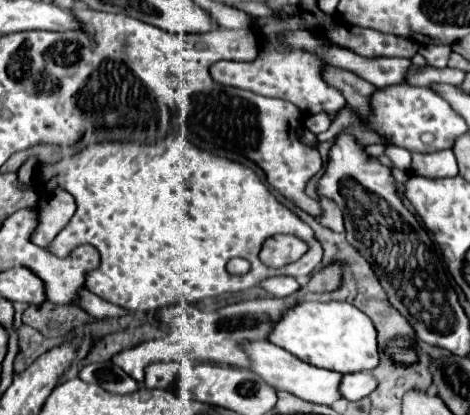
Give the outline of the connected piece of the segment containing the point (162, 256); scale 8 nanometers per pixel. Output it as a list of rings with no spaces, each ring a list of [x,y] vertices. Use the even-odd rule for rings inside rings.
[[[171,134],[163,140],[157,140],[153,144],[139,144],[139,142],[99,142],[99,144],[89,144],[87,148],[83,148],[81,152],[73,154],[71,158],[63,158],[55,164],[55,172],[57,172],[57,184],[59,188],[67,190],[73,198],[75,198],[75,204],[77,204],[77,212],[73,214],[71,218],[71,224],[67,224],[55,238],[53,242],[47,246],[47,252],[59,256],[59,258],[65,258],[73,248],[81,246],[81,244],[91,244],[99,250],[101,254],[101,266],[97,270],[93,270],[93,274],[89,274],[85,286],[89,292],[93,292],[95,296],[111,302],[111,304],[117,304],[121,308],[127,308],[131,312],[145,312],[145,310],[155,310],[155,308],[161,308],[161,306],[167,306],[167,304],[179,304],[179,302],[187,302],[187,304],[195,304],[195,302],[201,302],[205,298],[213,298],[213,296],[219,296],[219,294],[225,294],[225,292],[241,292],[241,290],[247,290],[247,288],[253,288],[257,286],[261,280],[269,278],[269,276],[293,276],[293,278],[299,278],[299,276],[309,276],[315,272],[315,268],[321,266],[321,258],[323,258],[323,252],[307,252],[303,254],[297,262],[289,264],[289,266],[283,266],[283,268],[269,268],[265,266],[261,260],[259,260],[259,250],[263,246],[263,242],[269,238],[269,236],[275,236],[275,234],[295,234],[299,238],[303,238],[305,242],[309,244],[315,244],[315,234],[313,230],[309,228],[309,224],[305,224],[293,210],[289,210],[287,206],[281,206],[281,202],[269,192],[269,188],[257,178],[257,174],[253,170],[249,170],[247,166],[239,164],[239,162],[233,162],[229,158],[219,158],[203,148],[197,148],[195,144],[191,144],[185,134]],[[231,258],[245,258],[251,262],[251,270],[249,274],[245,276],[231,276],[227,270],[225,270],[225,264],[231,260]]]

